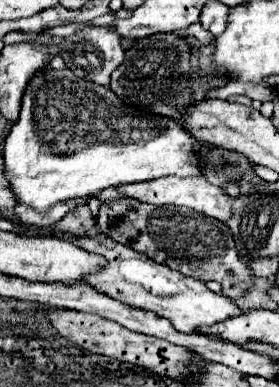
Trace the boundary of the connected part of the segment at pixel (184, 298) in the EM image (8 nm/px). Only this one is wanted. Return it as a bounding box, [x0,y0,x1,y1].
[37,228,243,334]

